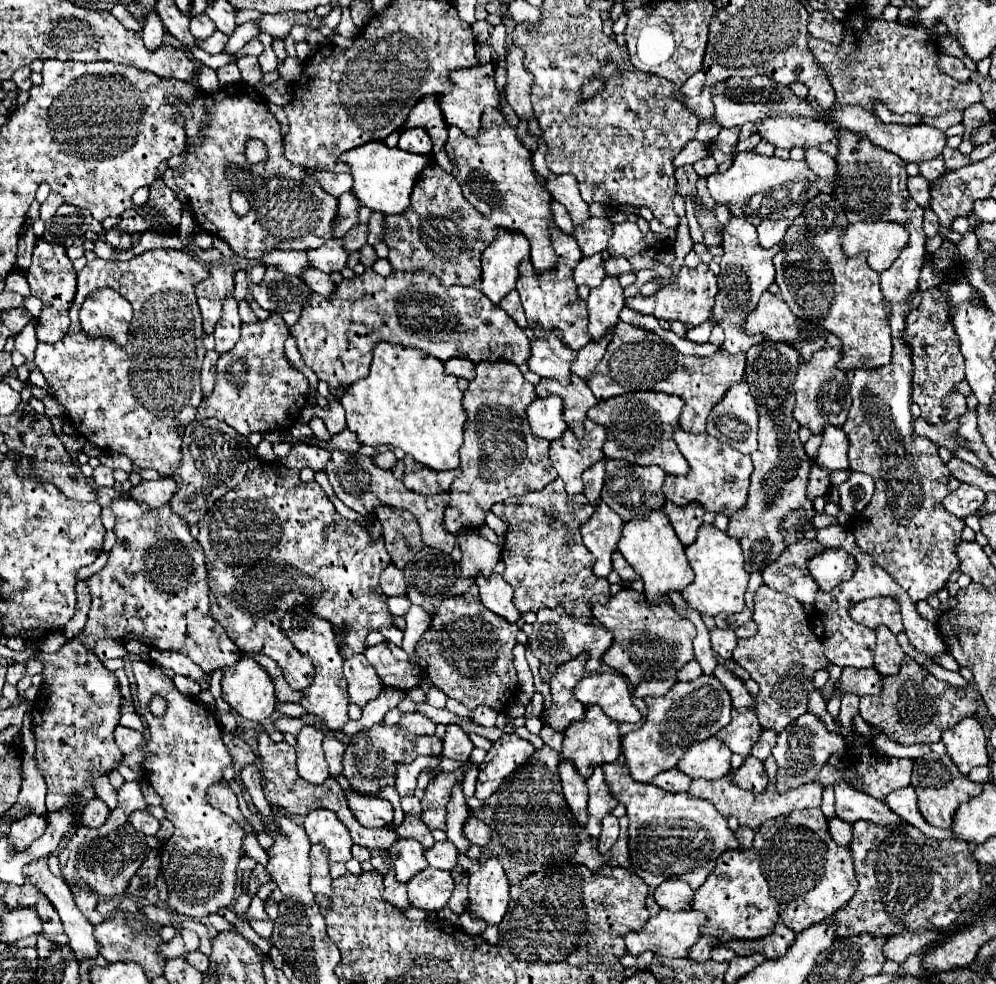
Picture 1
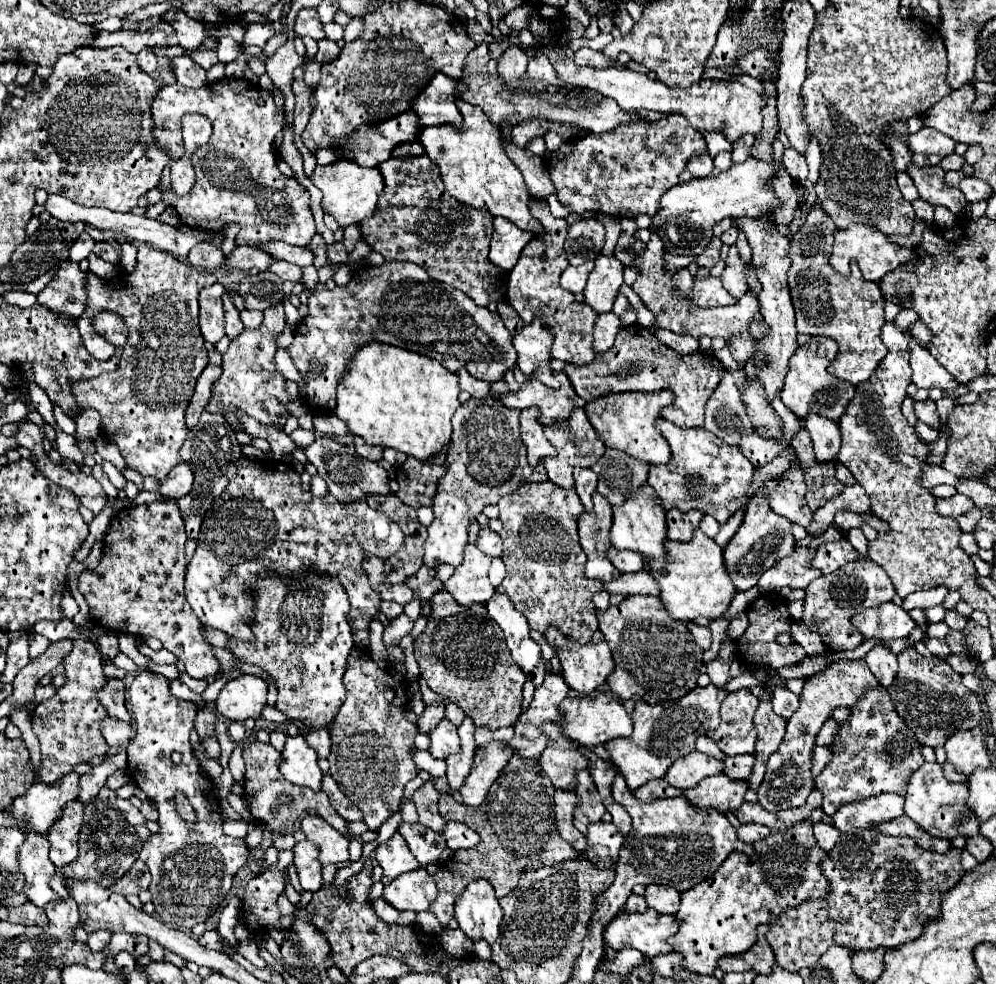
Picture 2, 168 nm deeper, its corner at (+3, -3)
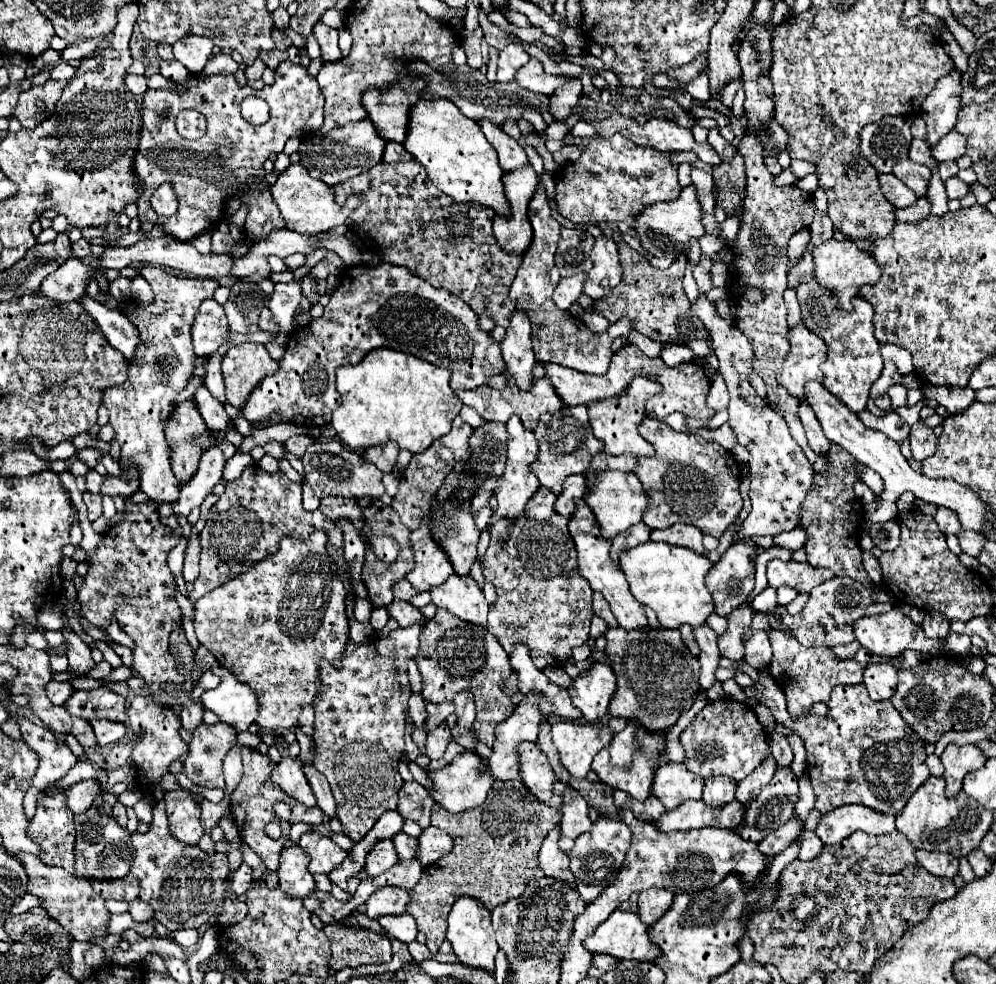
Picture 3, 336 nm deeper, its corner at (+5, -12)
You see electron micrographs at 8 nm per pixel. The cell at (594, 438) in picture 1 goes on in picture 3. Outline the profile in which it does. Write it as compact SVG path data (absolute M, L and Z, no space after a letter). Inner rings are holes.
M567 406L557 412L547 412L541 416L537 428L533 430L539 442L537 460L531 464L533 474L539 478L543 488L549 488L553 494L561 494L561 484L571 474L585 474L593 456L603 450L601 440L597 440L591 432L587 420L587 406Z

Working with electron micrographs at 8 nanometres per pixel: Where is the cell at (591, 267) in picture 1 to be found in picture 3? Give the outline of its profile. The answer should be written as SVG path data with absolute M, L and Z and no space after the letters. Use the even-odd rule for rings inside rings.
M577 274L577 276L569 276L569 278L561 278L555 292L553 292L553 302L557 304L557 308L567 310L577 296L583 292L583 282L585 282L585 274Z

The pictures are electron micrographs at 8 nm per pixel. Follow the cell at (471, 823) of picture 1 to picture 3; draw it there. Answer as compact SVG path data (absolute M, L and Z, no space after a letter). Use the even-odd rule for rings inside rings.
M435 826L423 828L419 836L419 846L417 846L417 862L423 866L435 864L441 856L449 854L453 848L453 840L445 830L439 830Z

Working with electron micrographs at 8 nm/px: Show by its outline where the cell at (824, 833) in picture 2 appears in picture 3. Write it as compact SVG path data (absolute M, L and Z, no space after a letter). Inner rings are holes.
M801 832L797 858L799 860L813 860L821 852L821 848L823 848L823 844L821 844L821 840L815 834L803 834Z

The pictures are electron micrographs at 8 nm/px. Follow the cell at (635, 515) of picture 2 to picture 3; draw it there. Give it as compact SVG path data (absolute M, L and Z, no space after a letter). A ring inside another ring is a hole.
M605 470L605 472L589 474L589 476L585 476L585 480L587 480L585 502L593 510L597 522L599 522L601 536L603 538L611 540L619 532L625 532L633 524L639 524L641 522L643 510L647 508L647 496L645 496L645 492L641 488L641 482L637 480L637 476L633 472Z

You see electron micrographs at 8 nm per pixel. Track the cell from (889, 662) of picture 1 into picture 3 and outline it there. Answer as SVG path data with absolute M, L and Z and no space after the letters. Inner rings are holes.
M889 662L865 668L865 686L873 700L889 700L897 688L897 670Z

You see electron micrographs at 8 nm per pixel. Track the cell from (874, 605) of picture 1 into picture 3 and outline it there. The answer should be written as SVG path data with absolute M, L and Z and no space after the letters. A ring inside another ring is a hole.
M893 608L885 614L875 614L875 616L863 616L853 624L853 632L857 636L857 640L861 642L863 648L867 648L871 654L877 656L885 656L885 658L893 658L897 654L901 654L903 650L911 648L917 652L923 652L923 656L937 656L943 654L943 644L941 640L931 640L923 634L921 626L917 626L909 616L905 616L899 608Z

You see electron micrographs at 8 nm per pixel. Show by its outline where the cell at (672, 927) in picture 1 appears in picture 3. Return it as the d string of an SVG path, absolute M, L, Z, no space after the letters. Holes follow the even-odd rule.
M613 912L591 936L583 940L589 952L609 954L617 960L655 960L659 948L651 944L647 924L631 912Z

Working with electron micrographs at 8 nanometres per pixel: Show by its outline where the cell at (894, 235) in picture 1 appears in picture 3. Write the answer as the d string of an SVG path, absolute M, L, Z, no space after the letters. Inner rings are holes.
M831 238L825 244L819 244L813 250L813 264L815 264L813 274L815 274L817 284L821 284L821 288L825 288L833 296L837 296L837 300L843 308L851 306L849 304L851 298L857 296L857 292L863 284L875 284L877 278L881 278L881 266L865 250L859 250L853 240L837 242Z

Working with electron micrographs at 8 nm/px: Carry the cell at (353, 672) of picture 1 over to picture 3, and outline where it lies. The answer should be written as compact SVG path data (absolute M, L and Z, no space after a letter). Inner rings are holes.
M423 626L397 628L389 636L377 636L367 644L355 644L349 640L345 646L345 656L341 658L341 668L321 660L319 682L321 690L317 700L313 700L315 710L315 768L327 778L331 792L337 802L337 818L343 826L343 834L353 842L359 842L381 818L383 812L395 810L399 800L399 788L403 778L399 774L399 760L403 758L403 730L405 730L405 710L411 696L407 662L419 652L419 634Z

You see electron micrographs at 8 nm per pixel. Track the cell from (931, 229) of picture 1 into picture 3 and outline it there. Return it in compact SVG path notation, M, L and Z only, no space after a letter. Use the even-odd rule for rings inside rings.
M919 198L915 204L907 206L907 208L895 208L895 218L897 222L917 222L925 216L929 216L929 200Z

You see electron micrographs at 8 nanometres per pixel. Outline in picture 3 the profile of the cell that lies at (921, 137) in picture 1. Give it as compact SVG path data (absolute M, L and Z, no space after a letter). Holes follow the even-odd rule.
M951 130L947 136L939 140L939 144L933 148L933 156L937 162L947 162L947 160L959 160L965 154L967 140L961 136L957 130Z

